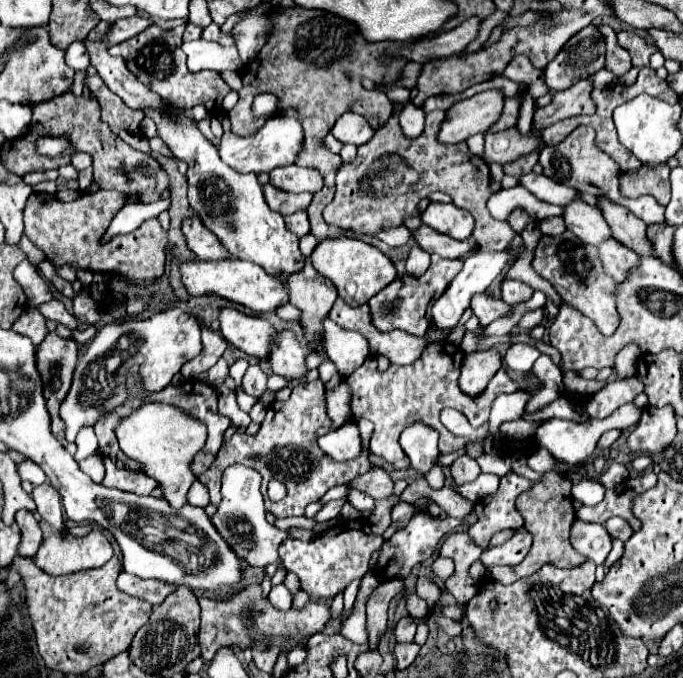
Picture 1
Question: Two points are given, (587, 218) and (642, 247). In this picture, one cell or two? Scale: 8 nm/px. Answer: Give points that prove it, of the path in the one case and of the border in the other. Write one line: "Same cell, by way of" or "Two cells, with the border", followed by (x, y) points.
Two cells, with the border (600, 208), (603, 217), (608, 221), (609, 227), (611, 227), (612, 229), (614, 240)

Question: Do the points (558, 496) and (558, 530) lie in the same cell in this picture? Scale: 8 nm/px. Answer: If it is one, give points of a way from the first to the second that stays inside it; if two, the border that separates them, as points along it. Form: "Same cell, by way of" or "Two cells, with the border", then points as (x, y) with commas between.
Same cell, by way of (555, 513)

